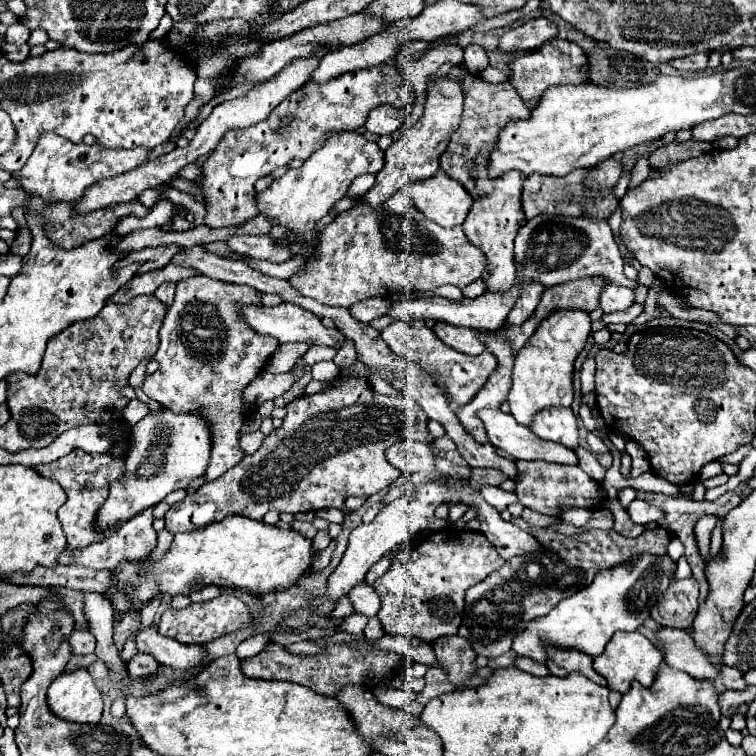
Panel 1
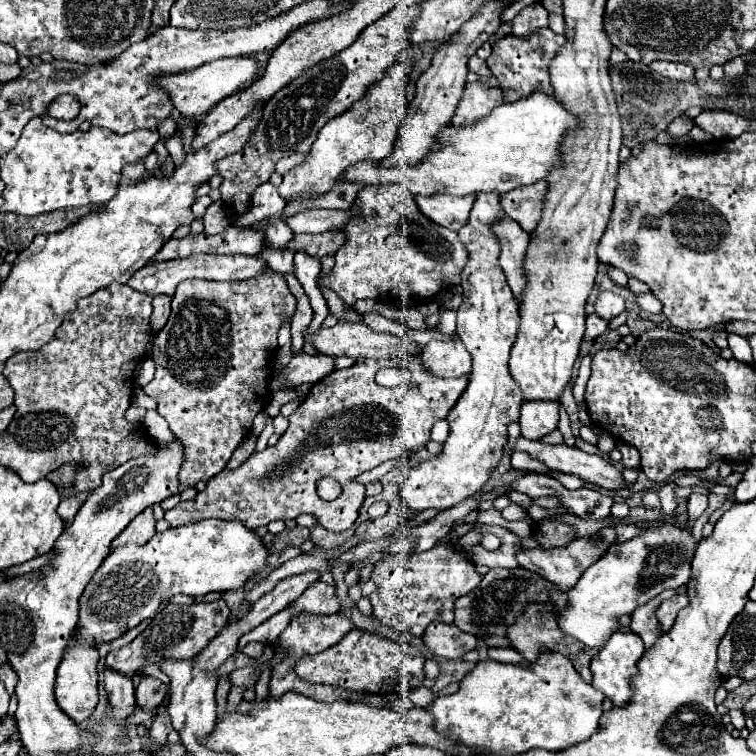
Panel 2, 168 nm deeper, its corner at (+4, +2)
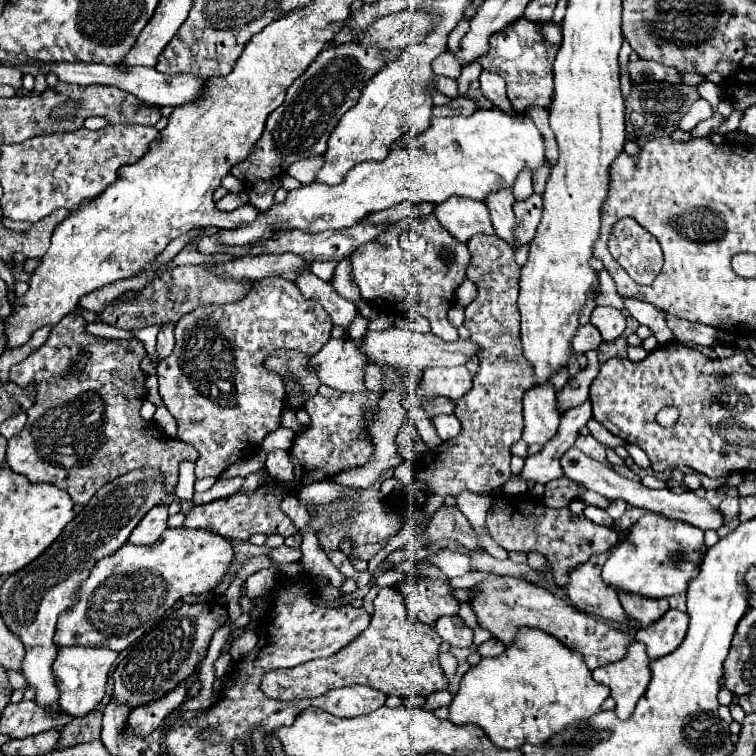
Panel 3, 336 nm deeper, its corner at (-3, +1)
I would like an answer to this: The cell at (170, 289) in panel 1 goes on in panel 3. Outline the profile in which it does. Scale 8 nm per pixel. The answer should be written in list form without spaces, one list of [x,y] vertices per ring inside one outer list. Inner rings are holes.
[[[166,324],[162,326],[160,334],[158,334],[158,344],[156,344],[156,352],[158,352],[158,360],[164,360],[172,354],[174,350],[174,326],[172,324]]]

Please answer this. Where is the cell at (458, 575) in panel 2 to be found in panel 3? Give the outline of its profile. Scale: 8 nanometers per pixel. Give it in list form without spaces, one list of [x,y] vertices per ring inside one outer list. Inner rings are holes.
[[[444,576],[438,578],[414,578],[398,584],[406,598],[406,606],[412,618],[422,624],[434,626],[440,616],[452,616],[458,612],[458,600],[452,596],[452,586]]]

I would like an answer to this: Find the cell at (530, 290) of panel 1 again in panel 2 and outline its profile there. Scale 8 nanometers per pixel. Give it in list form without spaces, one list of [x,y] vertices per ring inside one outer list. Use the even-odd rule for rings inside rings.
[[[503,219],[499,223],[495,223],[493,227],[495,235],[501,241],[501,269],[507,277],[507,283],[517,299],[517,303],[521,303],[525,285],[527,285],[527,277],[525,277],[525,253],[531,241],[531,235],[525,233],[521,229],[521,225],[517,225],[517,221],[513,219]]]

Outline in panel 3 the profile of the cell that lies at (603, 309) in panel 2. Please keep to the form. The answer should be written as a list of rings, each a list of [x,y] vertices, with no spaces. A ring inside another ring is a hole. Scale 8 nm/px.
[[[596,306],[590,322],[598,328],[598,332],[602,334],[602,340],[606,340],[606,342],[622,336],[622,332],[626,328],[626,318],[622,316],[622,312],[616,308],[610,308],[610,306]]]

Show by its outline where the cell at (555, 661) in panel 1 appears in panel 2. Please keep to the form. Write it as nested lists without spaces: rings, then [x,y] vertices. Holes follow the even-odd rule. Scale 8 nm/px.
[[[529,605],[529,609],[527,609],[527,611],[517,619],[517,623],[509,629],[507,639],[513,643],[513,649],[517,649],[529,663],[535,663],[543,651],[559,651],[559,653],[563,653],[563,655],[573,663],[575,671],[577,671],[587,683],[591,683],[589,661],[591,661],[593,655],[596,655],[600,650],[587,648],[585,645],[581,645],[577,639],[563,635],[561,629],[557,627],[557,617],[555,617],[555,613],[553,613],[553,611],[549,613],[549,609],[545,609],[545,605]]]

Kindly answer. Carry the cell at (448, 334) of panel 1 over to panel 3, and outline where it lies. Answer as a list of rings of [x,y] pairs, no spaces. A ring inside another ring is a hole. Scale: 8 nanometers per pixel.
[[[466,366],[458,368],[432,368],[424,370],[422,384],[420,384],[420,398],[432,400],[436,396],[458,400],[472,388],[472,376]]]

